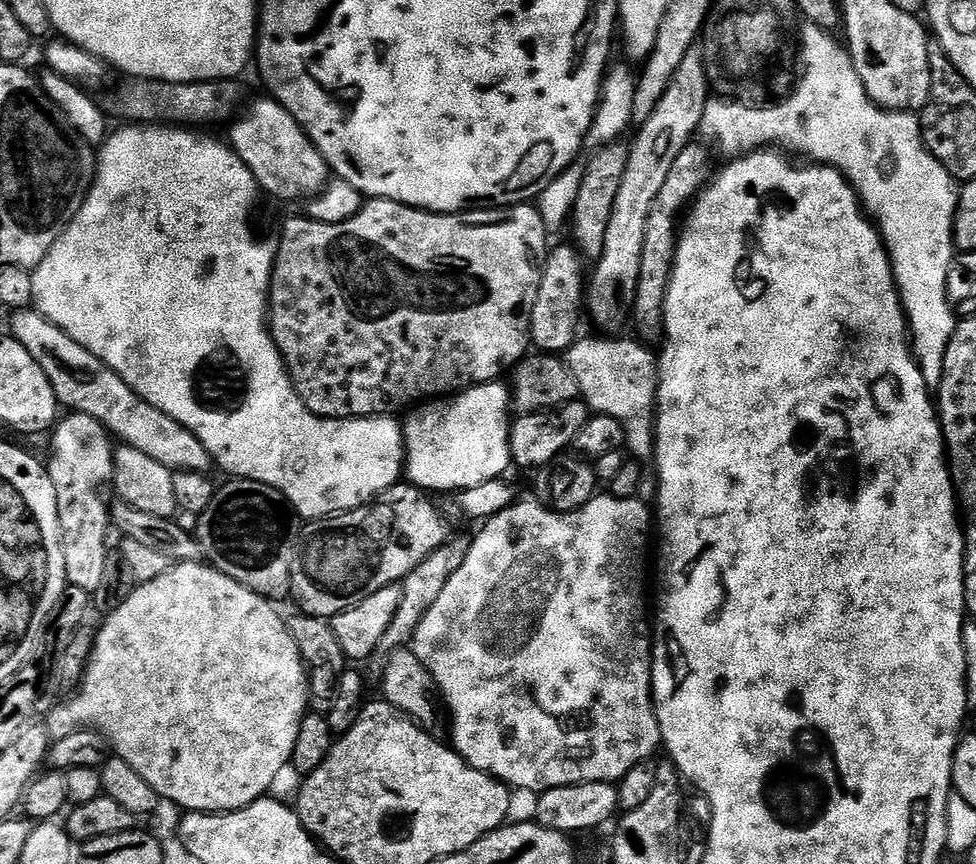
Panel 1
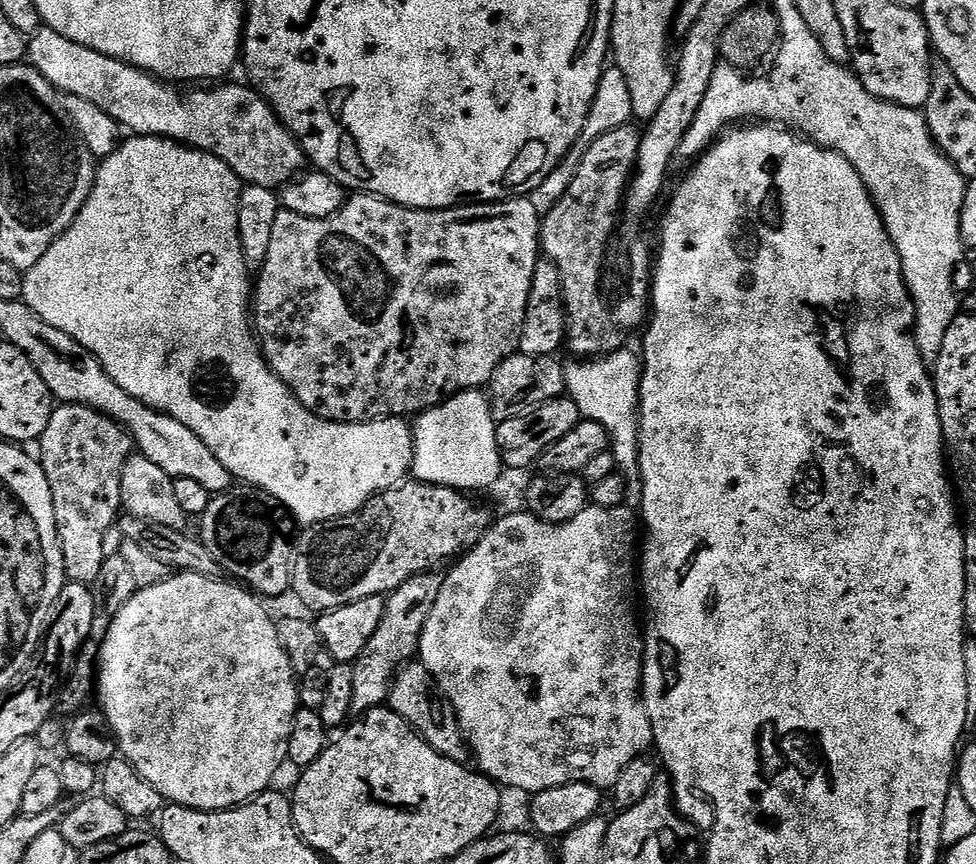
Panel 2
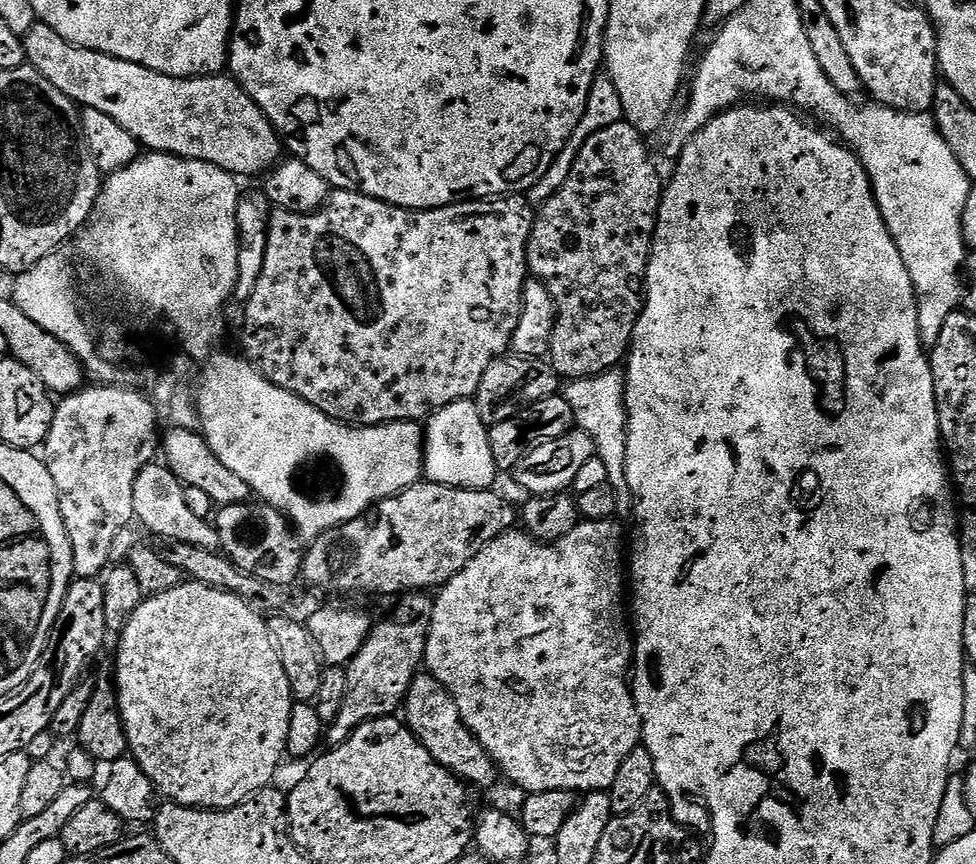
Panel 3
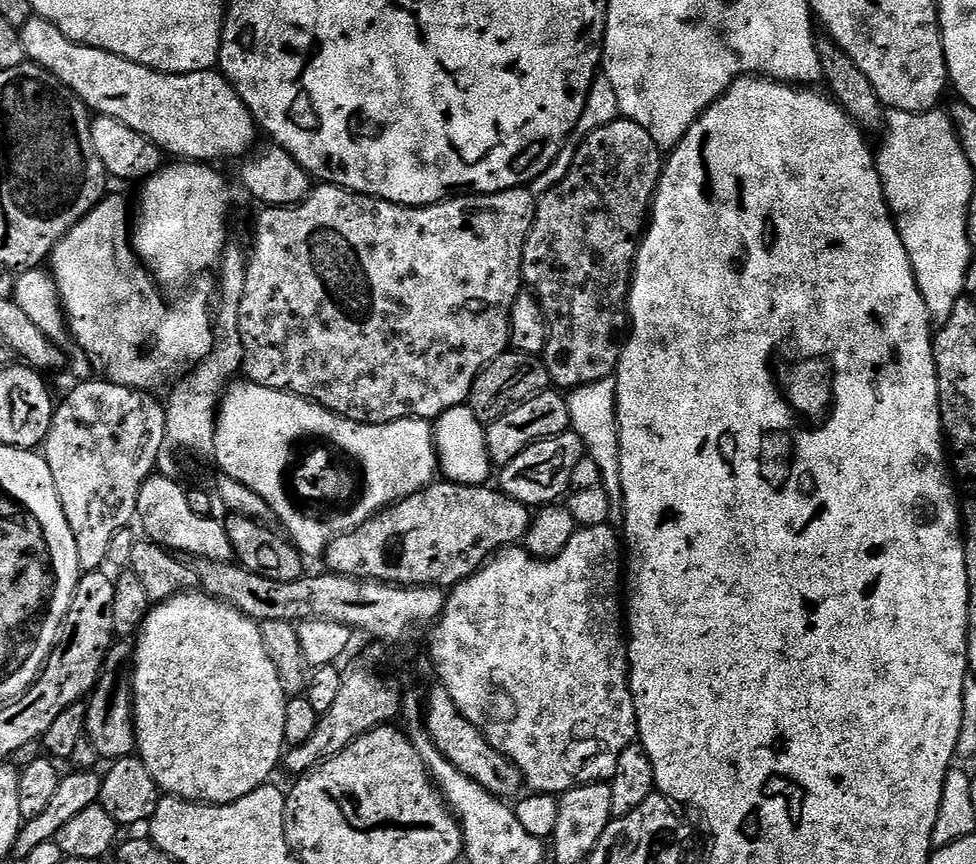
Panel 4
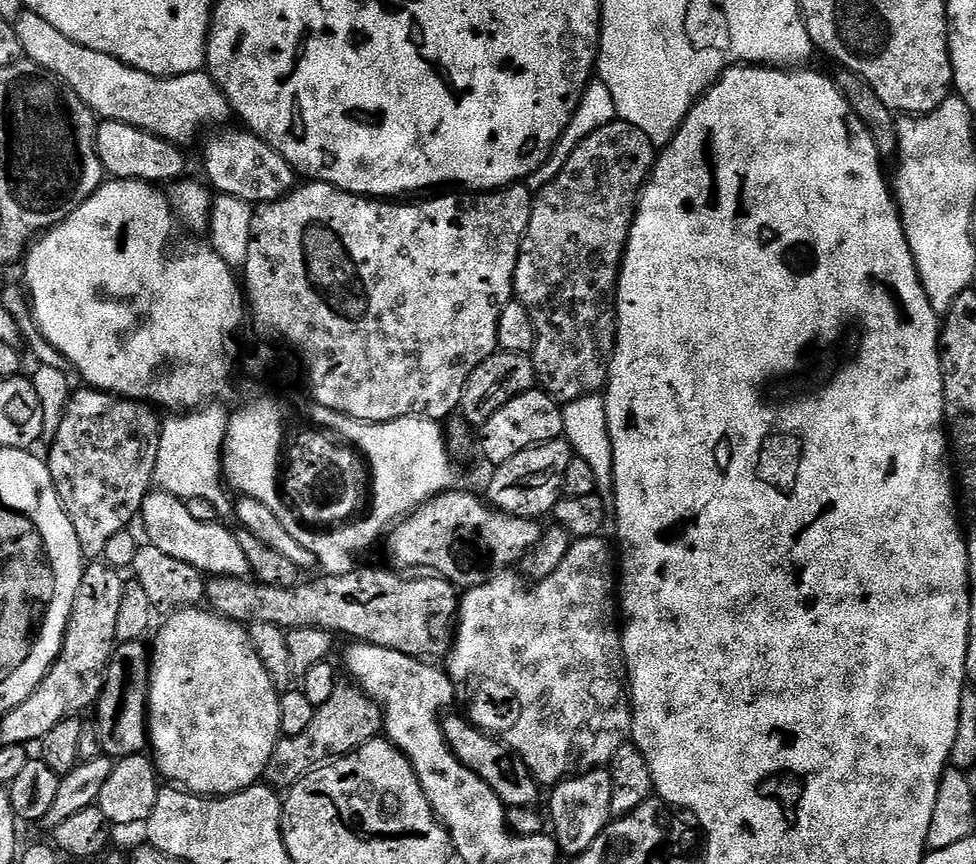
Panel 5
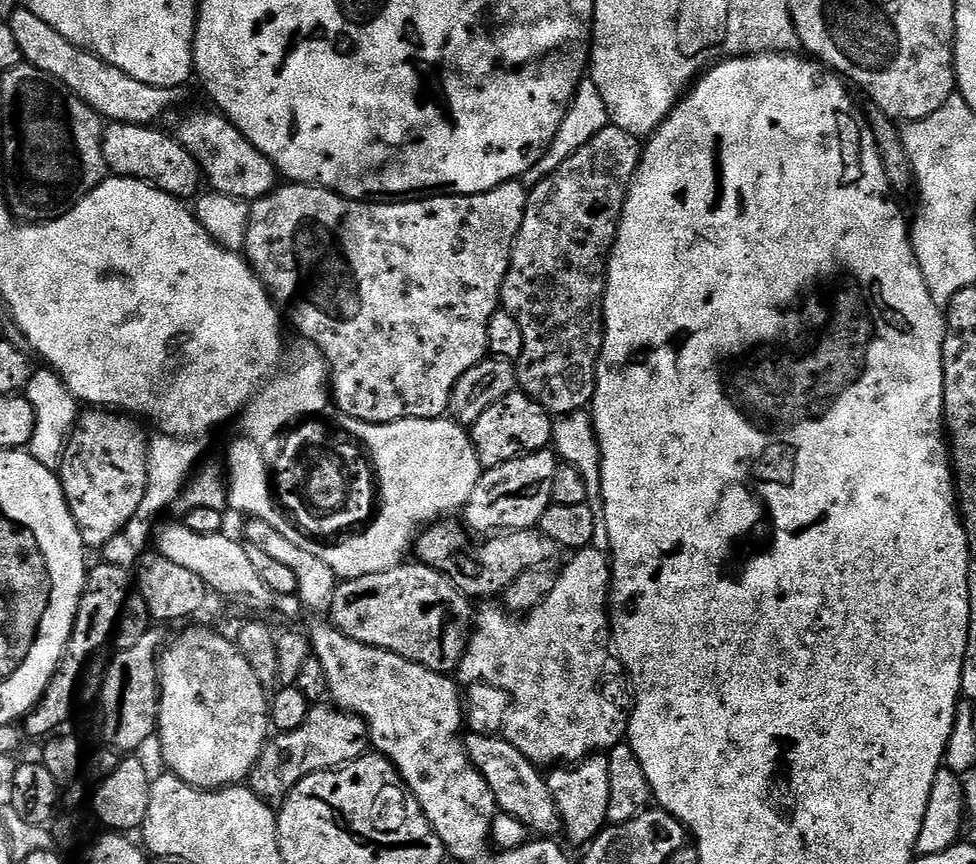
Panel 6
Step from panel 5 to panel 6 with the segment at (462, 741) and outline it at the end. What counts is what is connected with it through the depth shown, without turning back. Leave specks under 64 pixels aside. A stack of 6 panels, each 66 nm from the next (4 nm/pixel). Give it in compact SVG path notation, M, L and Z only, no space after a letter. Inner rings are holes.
M468 734L464 745L470 762L486 778L500 812L516 816L518 822L528 827L529 833L540 838L552 838L561 831L560 815L554 806L552 791L548 789L545 773L501 736Z

